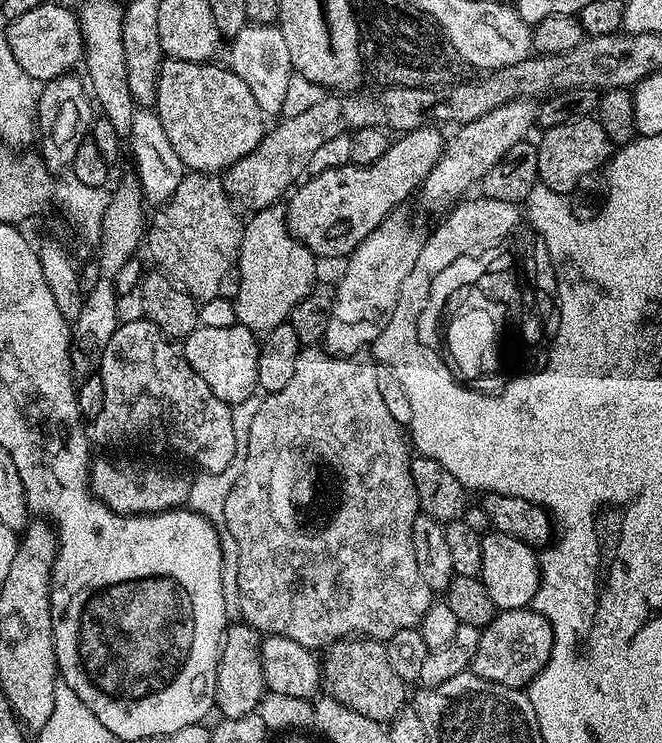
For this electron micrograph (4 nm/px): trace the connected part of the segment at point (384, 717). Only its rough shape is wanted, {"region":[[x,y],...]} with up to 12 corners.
{"region":[[340,640],[322,680],[342,706],[377,722],[405,707],[406,681],[383,643]]}

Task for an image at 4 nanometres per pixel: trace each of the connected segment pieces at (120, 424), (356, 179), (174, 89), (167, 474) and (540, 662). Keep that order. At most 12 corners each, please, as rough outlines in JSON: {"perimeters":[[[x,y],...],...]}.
{"perimeters":[[[149,320],[117,323],[98,443],[212,474],[238,456],[232,408]],[[421,126],[373,164],[309,175],[288,233],[347,257],[423,183],[442,136]],[[165,59],[154,111],[192,174],[220,174],[266,131],[246,84]],[[100,456],[91,495],[119,516],[187,505],[189,477]],[[500,610],[480,633],[476,676],[521,690],[548,665],[550,622]]]}

